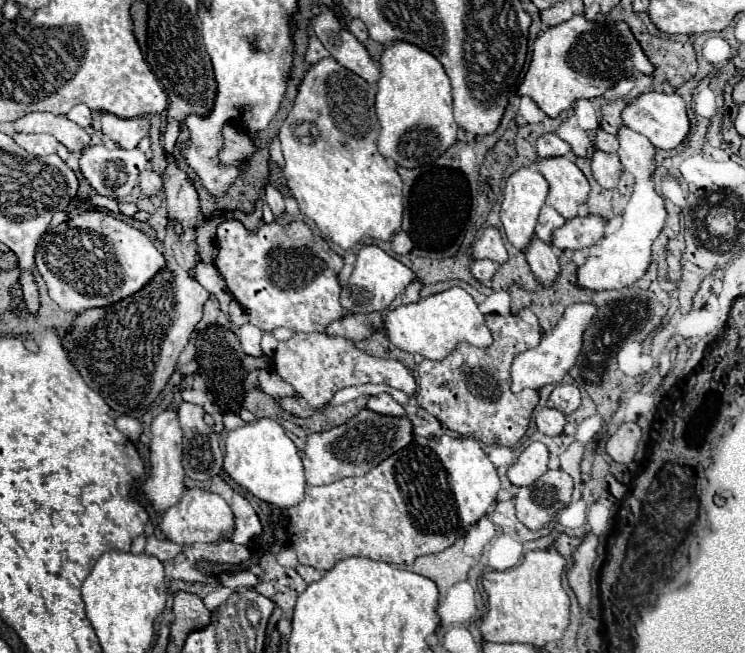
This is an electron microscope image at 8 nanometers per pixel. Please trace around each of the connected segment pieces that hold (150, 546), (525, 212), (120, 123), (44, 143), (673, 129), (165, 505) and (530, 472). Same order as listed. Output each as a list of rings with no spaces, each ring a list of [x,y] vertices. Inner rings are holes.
[[[148,536],[144,552],[160,558],[162,562],[166,562],[166,560],[174,560],[182,552],[182,544],[174,544],[170,540],[160,540],[156,536]]]
[[[520,168],[514,174],[508,176],[506,180],[506,188],[504,188],[504,200],[500,206],[500,220],[502,226],[506,230],[508,240],[524,250],[528,246],[528,242],[534,238],[534,226],[536,226],[536,218],[540,214],[540,208],[544,206],[544,200],[548,196],[548,182],[544,180],[544,176],[534,170],[534,168]]]
[[[104,112],[100,116],[100,128],[104,136],[118,142],[124,150],[134,150],[138,142],[148,136],[150,132],[150,118],[138,116],[138,118],[118,118],[114,114]]]
[[[16,132],[14,142],[18,146],[22,146],[26,152],[34,154],[34,156],[48,156],[56,152],[58,140],[50,134],[24,134],[24,132]]]
[[[646,92],[646,94],[638,96],[632,104],[628,104],[622,110],[622,122],[628,128],[632,128],[634,132],[646,136],[656,148],[662,148],[662,150],[678,148],[690,130],[690,122],[686,116],[686,104],[676,92],[674,94]]]
[[[176,410],[160,412],[152,422],[152,442],[150,442],[150,476],[144,480],[142,490],[152,502],[152,506],[162,512],[174,506],[184,492],[184,468],[182,468],[182,428],[178,424]]]
[[[532,442],[508,468],[508,478],[514,486],[530,486],[548,470],[548,448],[542,442]]]

